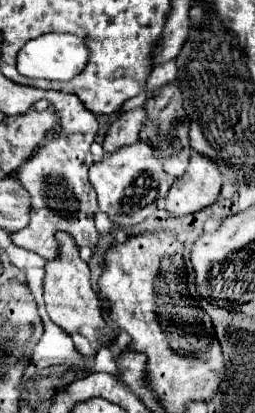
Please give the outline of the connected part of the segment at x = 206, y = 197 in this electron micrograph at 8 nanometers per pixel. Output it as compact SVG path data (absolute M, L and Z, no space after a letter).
M193 153L185 175L177 179L169 189L165 209L175 217L197 213L213 205L219 197L219 191L221 191L221 173L217 165L211 159Z

